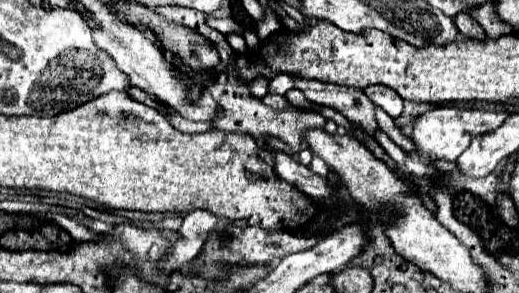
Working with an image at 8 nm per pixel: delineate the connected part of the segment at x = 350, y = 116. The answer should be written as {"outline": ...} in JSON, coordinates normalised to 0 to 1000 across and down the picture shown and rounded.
{"outline":[[[566,256],[566,290],[590,324],[593,345],[655,379],[674,420],[697,433],[705,454],[721,461],[728,440],[721,352],[701,324],[697,304],[651,297],[644,283],[620,283],[609,270],[578,270],[574,256]]]}

